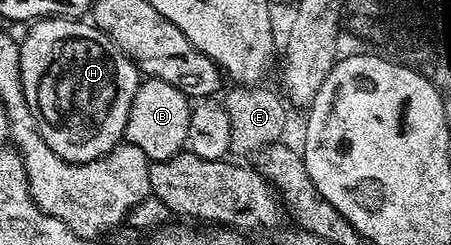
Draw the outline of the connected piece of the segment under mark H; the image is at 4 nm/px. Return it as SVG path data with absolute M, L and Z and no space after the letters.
M76 17L38 19L19 40L22 89L36 114L42 141L68 163L101 159L120 146L142 72L91 22Z

